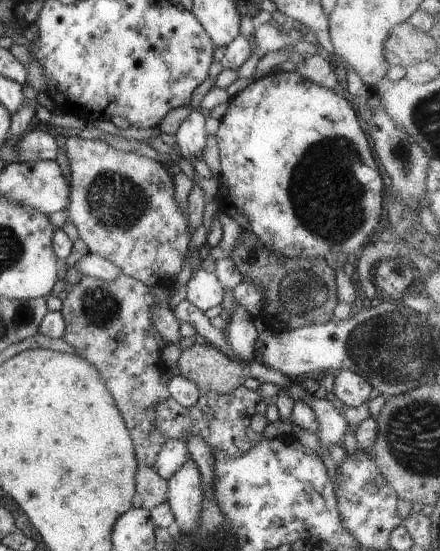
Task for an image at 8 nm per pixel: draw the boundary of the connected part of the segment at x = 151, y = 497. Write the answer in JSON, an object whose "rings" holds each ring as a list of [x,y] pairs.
{"rings":[[[139,466],[135,474],[135,485],[143,498],[143,507],[151,511],[156,505],[168,500],[167,480],[152,467]]]}

